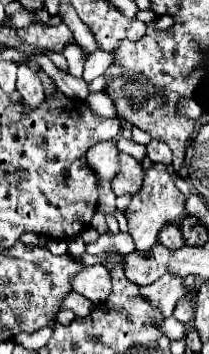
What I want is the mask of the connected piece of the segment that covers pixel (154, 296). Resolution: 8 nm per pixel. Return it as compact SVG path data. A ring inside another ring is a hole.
M164 275L156 283L140 287L140 297L148 299L150 305L162 313L162 317L170 317L176 307L176 301L190 293L182 287L182 281L184 279L174 279L174 275Z

